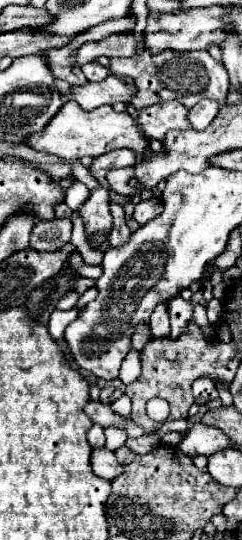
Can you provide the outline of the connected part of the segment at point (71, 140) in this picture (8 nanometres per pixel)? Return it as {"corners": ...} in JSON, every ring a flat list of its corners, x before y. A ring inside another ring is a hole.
{"corners":[[65,103,55,115,55,119,51,119,51,123,47,125,47,131,43,131,43,135,31,135,27,145,37,151,53,153,61,159,97,157,115,149,131,149,137,157,141,157,147,149,147,139,127,111,117,113,111,105,103,105,93,111,83,111,75,103]]}

